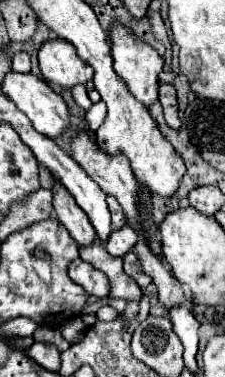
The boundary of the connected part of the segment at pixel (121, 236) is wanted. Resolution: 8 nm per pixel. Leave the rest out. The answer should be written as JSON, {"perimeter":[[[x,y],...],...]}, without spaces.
{"perimeter":[[[125,225],[125,227],[115,229],[115,231],[111,233],[111,237],[109,237],[109,241],[107,241],[105,247],[107,247],[107,251],[109,251],[111,255],[123,257],[129,249],[133,249],[133,245],[137,243],[137,239],[139,239],[137,231],[133,231],[129,225]]]}

